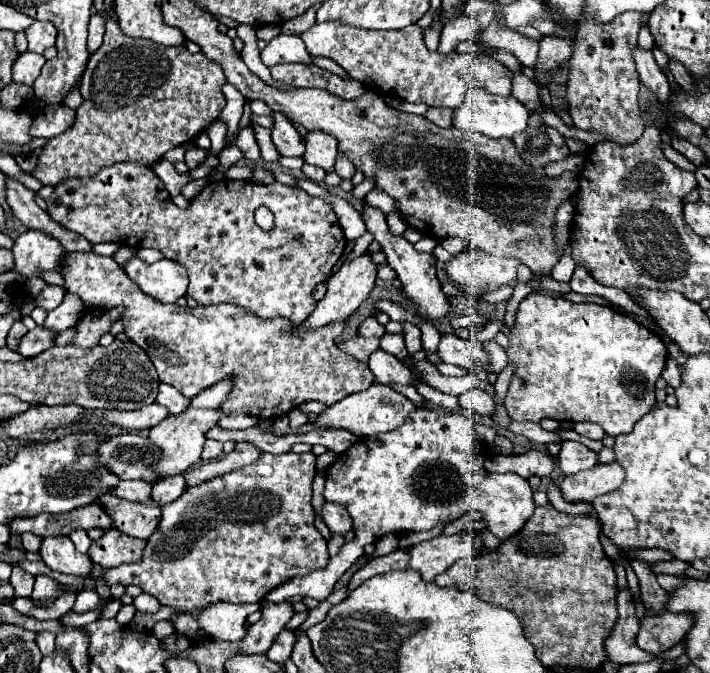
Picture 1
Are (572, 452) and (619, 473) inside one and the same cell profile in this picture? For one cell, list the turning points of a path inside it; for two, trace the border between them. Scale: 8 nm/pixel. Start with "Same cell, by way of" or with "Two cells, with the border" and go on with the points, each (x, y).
Two cells, with the border (566, 475), (576, 474), (577, 472), (590, 470), (591, 468), (597, 466), (597, 464), (599, 463)

